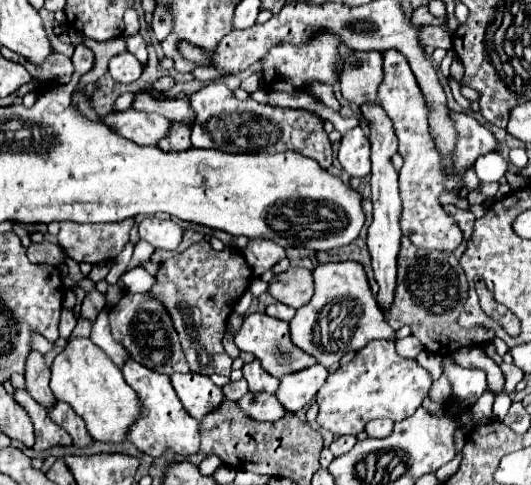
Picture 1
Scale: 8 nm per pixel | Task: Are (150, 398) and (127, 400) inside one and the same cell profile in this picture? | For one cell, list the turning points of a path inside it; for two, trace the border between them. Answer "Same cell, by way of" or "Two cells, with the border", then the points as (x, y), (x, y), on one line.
Two cells, with the border (123, 373), (125, 382), (135, 390), (139, 397), (140, 405), (144, 406), (145, 411), (142, 417), (136, 419), (135, 423), (132, 423), (131, 428)

